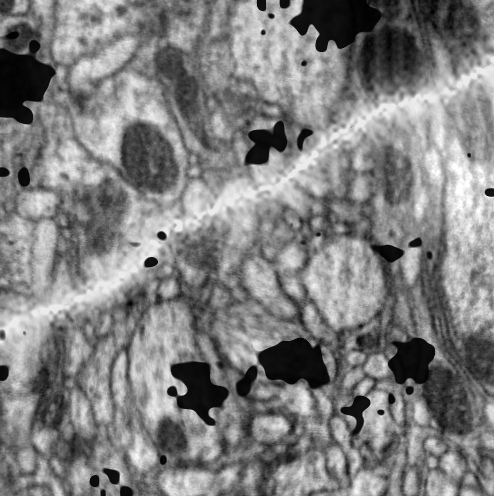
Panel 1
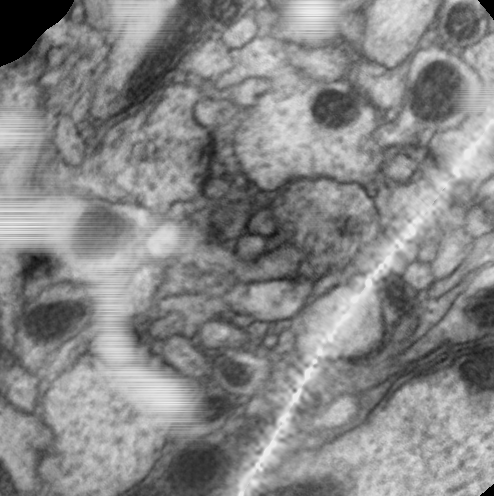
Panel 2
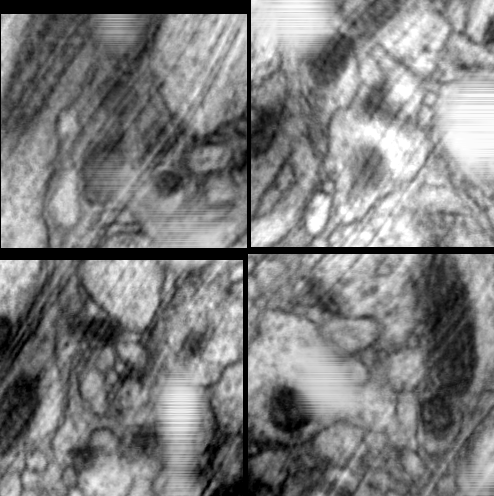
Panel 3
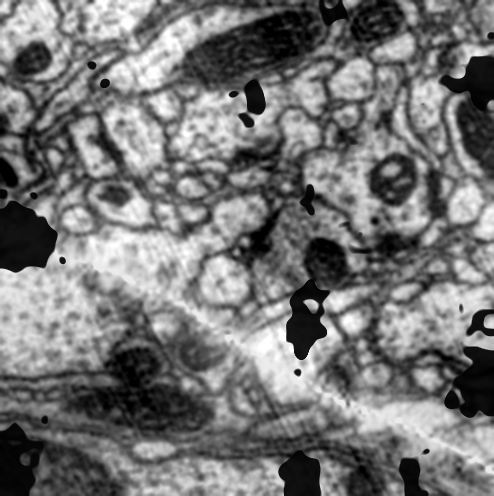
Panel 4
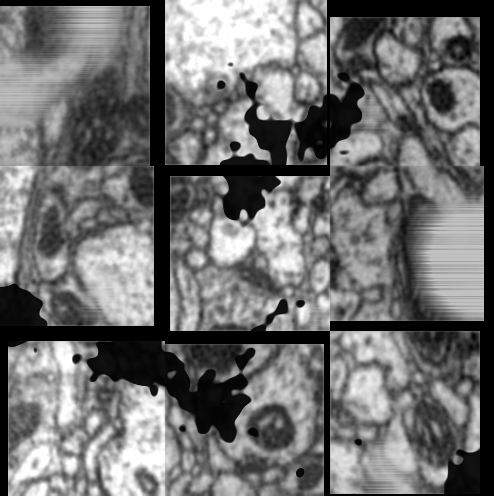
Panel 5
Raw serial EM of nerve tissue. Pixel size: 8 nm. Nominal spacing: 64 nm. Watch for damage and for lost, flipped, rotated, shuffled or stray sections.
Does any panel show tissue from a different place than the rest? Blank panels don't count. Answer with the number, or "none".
none

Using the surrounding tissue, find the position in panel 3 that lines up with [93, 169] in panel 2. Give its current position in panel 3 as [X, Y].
[414, 203]

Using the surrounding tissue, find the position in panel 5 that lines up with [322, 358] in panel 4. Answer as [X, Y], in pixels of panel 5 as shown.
[111, 308]

